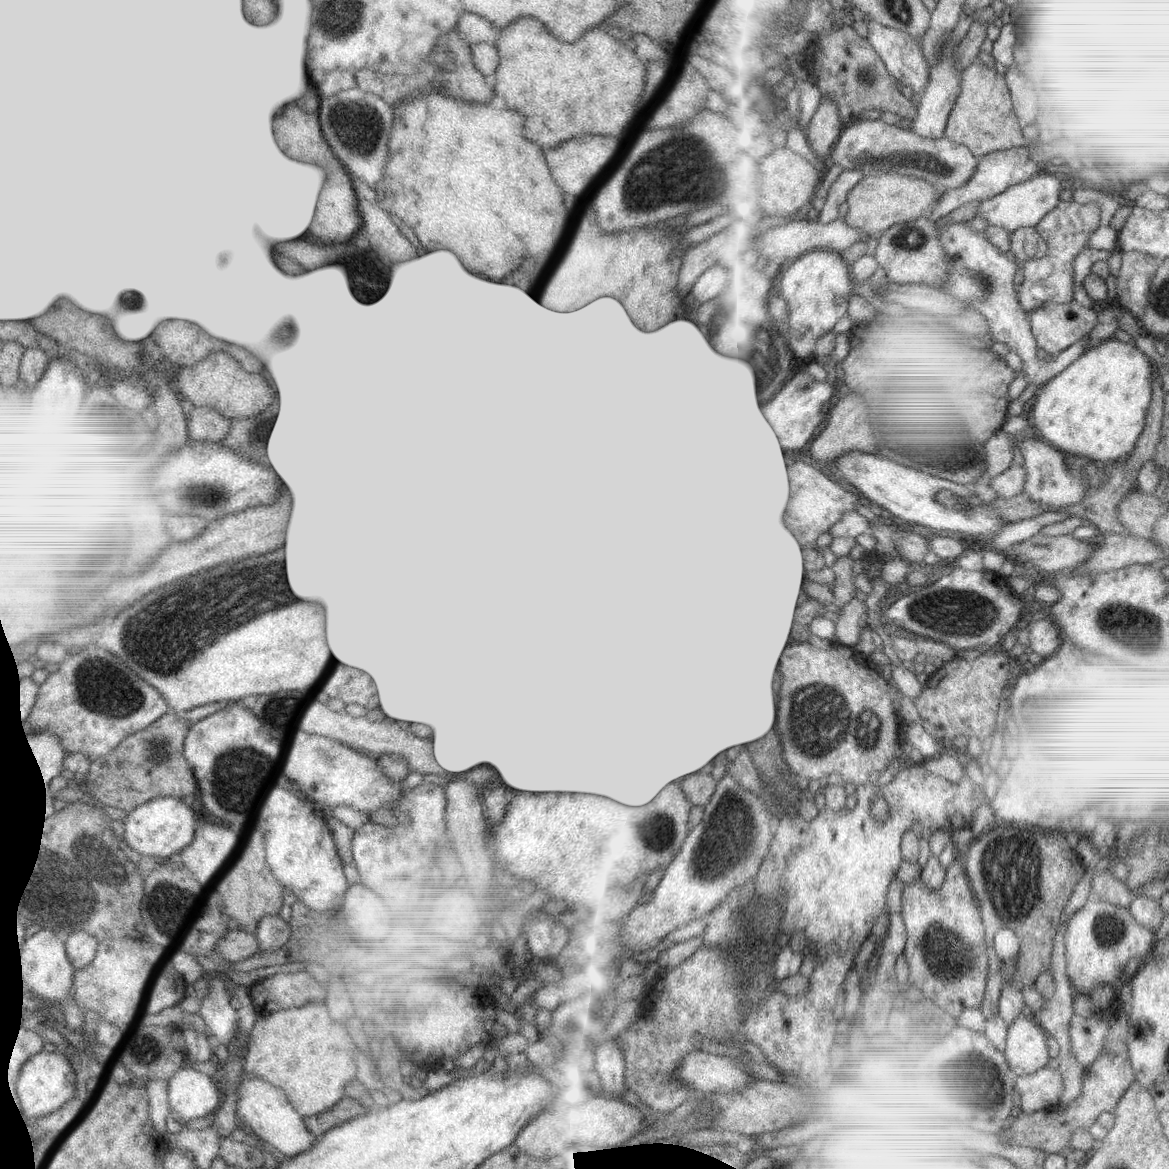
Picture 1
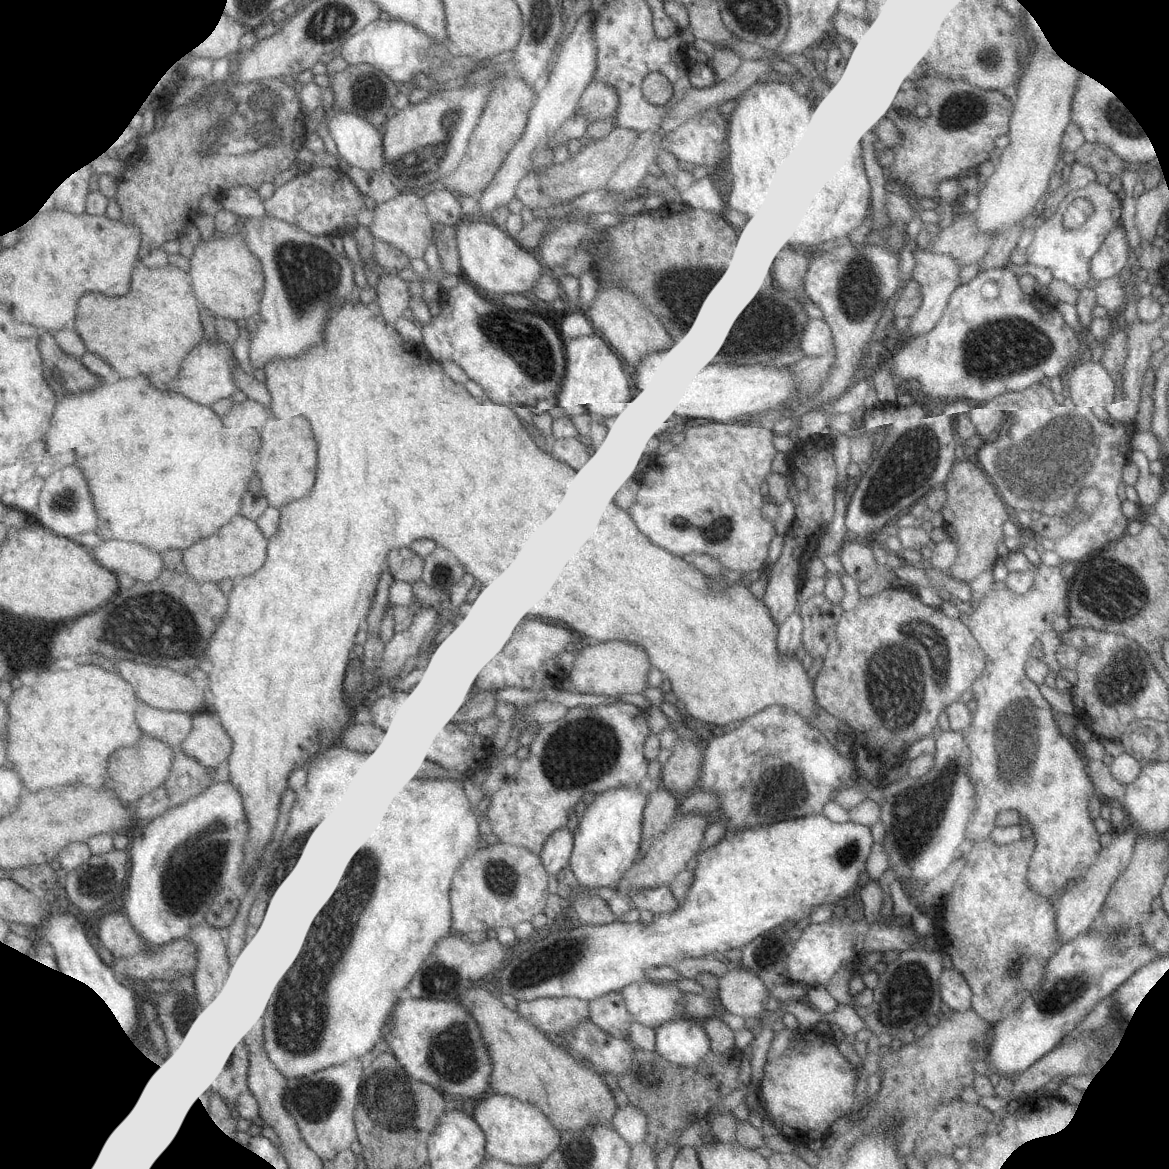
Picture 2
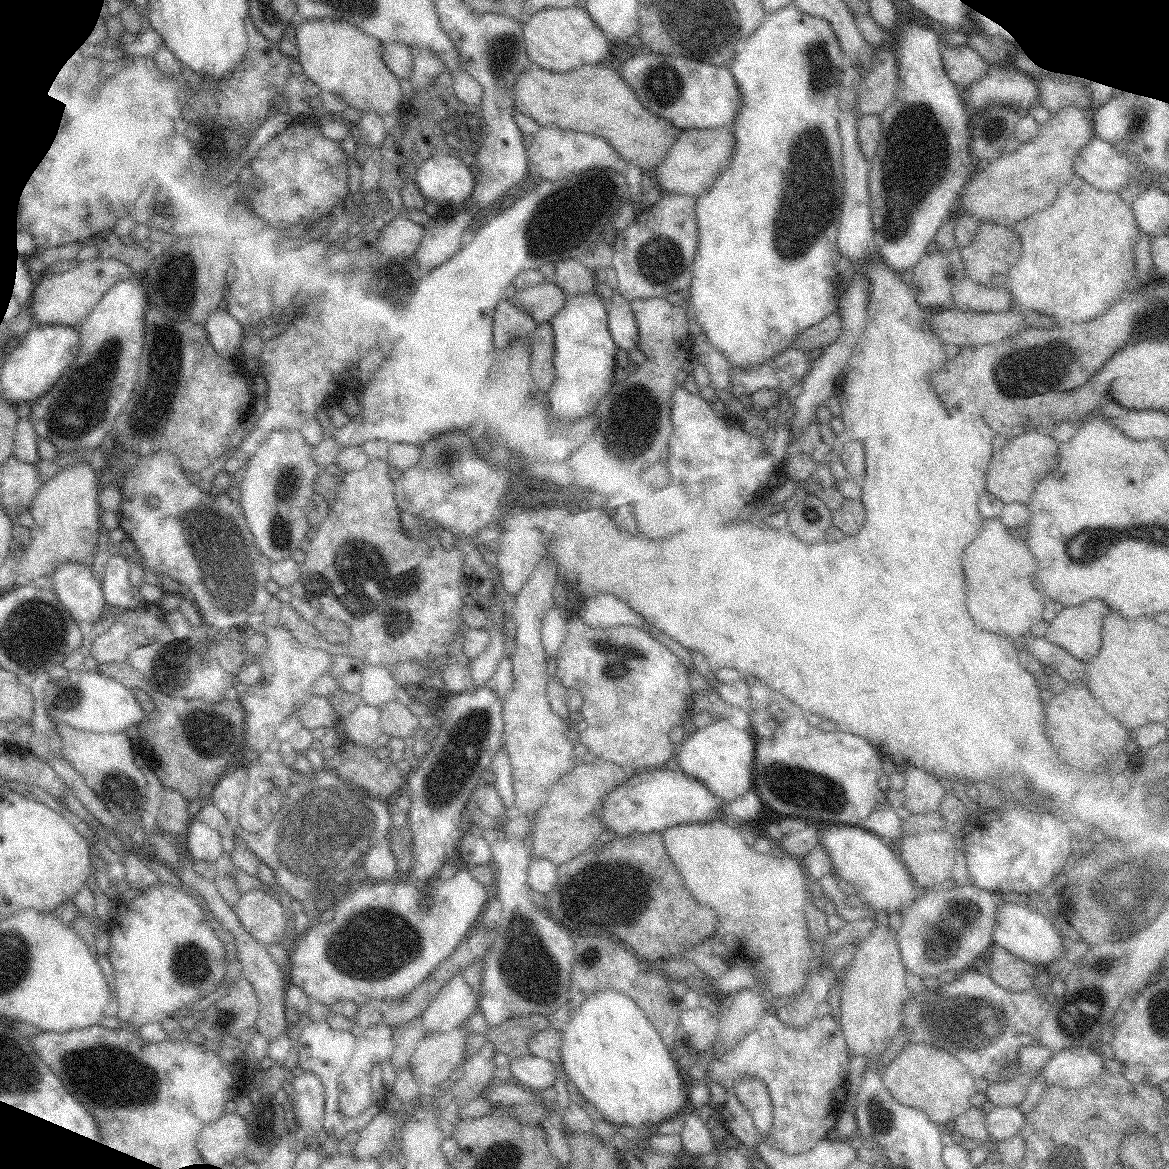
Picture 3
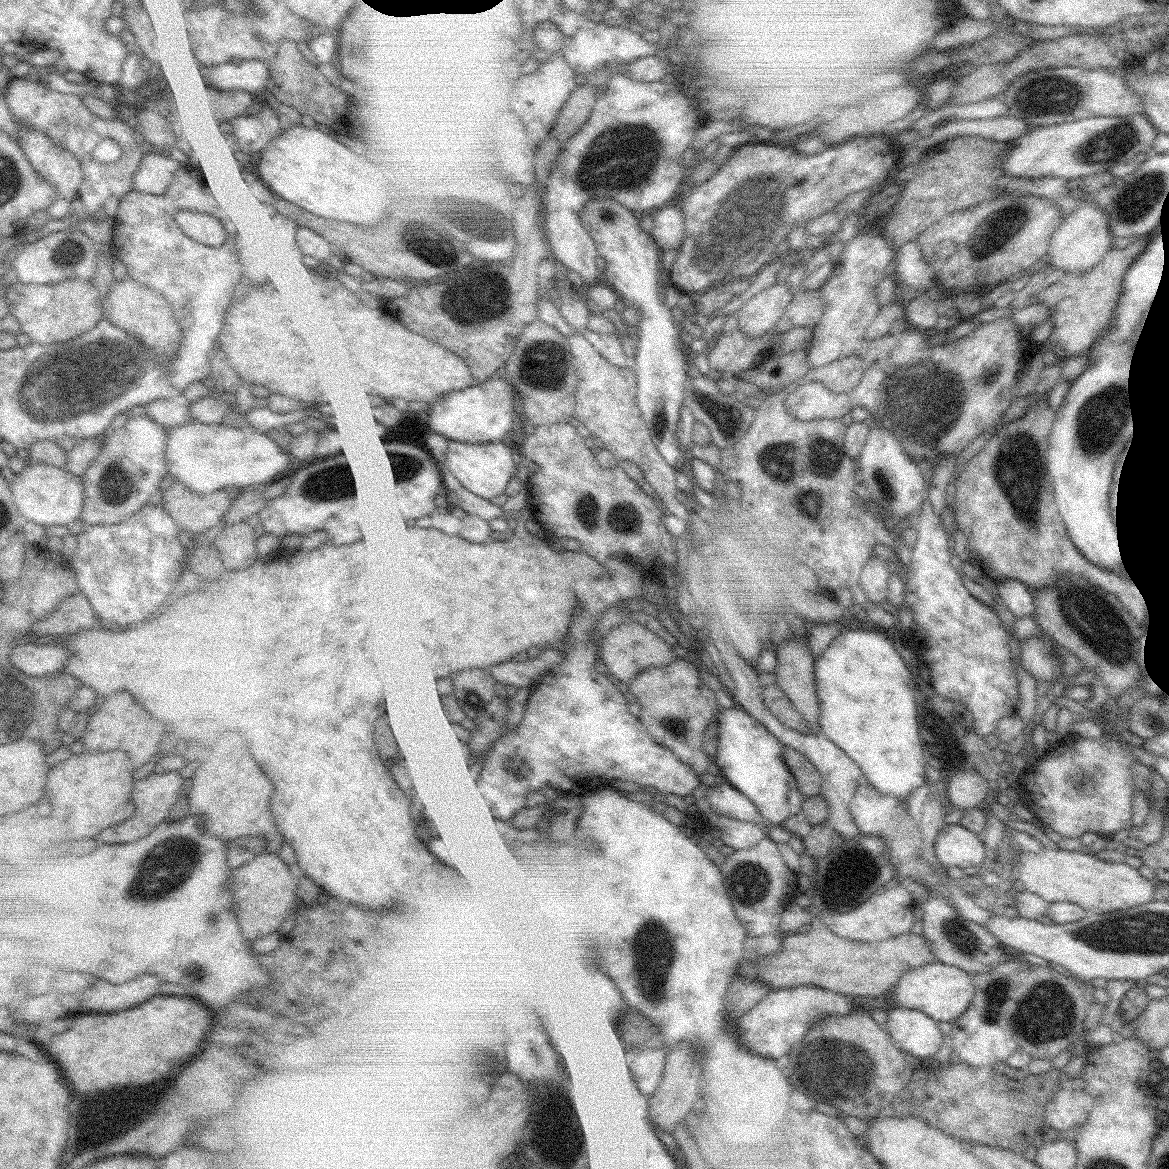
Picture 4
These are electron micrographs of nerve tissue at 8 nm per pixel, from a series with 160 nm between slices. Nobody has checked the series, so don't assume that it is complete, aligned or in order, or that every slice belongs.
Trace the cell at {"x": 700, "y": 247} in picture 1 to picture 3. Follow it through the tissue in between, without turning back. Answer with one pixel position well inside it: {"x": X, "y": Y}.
{"x": 925, "y": 793}

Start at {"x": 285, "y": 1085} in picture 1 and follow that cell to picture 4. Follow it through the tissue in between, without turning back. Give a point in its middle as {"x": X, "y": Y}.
{"x": 1060, "y": 876}

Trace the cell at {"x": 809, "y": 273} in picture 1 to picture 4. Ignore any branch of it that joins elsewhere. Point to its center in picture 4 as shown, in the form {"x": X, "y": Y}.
{"x": 211, "y": 457}

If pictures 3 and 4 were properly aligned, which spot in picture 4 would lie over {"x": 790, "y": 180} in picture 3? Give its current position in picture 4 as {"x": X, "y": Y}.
{"x": 682, "y": 998}

